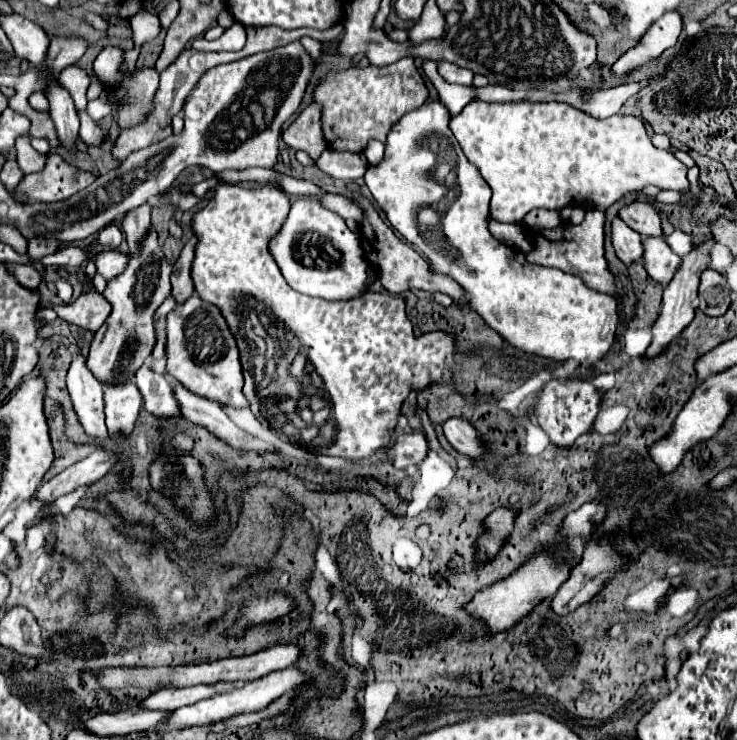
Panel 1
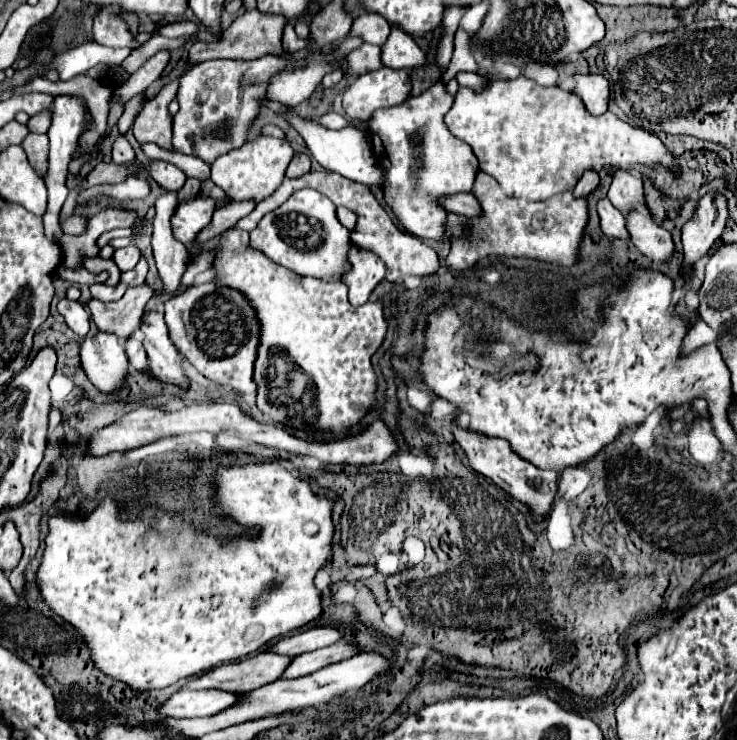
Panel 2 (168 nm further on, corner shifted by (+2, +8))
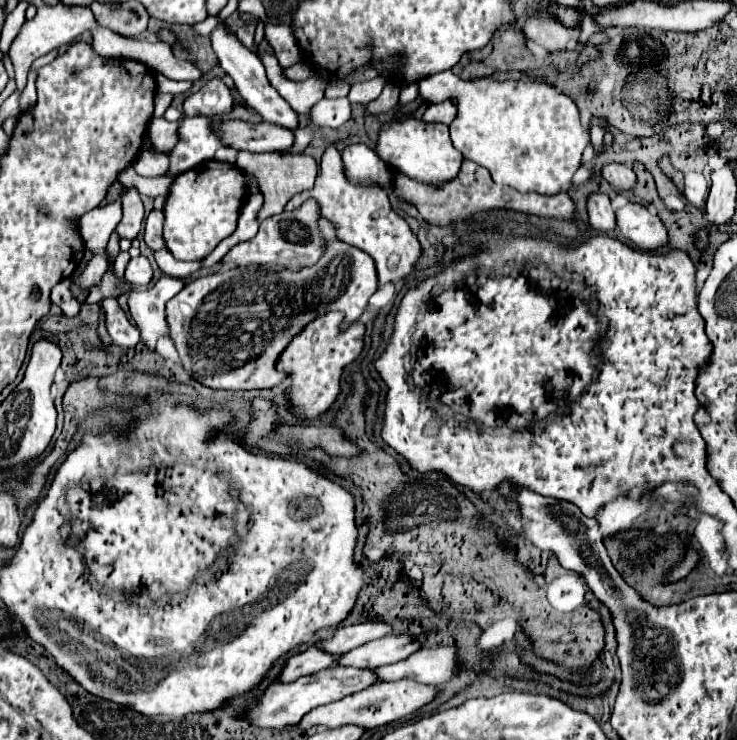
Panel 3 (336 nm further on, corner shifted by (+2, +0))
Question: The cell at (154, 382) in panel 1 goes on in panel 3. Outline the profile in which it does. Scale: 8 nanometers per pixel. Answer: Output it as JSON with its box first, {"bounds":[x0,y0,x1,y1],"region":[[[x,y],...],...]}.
{"bounds":[103,299,141,347],"region":[[[105,299],[103,301],[103,311],[105,311],[105,327],[107,333],[111,335],[113,343],[121,347],[135,347],[141,339],[141,333],[135,325],[129,323],[125,311],[119,307],[117,299]]]}

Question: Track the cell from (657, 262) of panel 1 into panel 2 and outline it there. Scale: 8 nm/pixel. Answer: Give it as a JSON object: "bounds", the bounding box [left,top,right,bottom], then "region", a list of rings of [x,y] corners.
{"bounds":[627,211,675,263],"region":[[[633,211],[627,217],[627,229],[635,247],[653,263],[665,263],[673,257],[675,245],[671,233],[657,225],[651,215]]]}

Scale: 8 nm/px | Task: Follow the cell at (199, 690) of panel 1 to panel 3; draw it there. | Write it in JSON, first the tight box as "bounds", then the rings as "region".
{"bounds":[279,647,341,683],"region":[[[309,647],[307,651],[287,659],[279,681],[293,683],[303,675],[311,675],[311,673],[317,673],[321,669],[333,667],[337,663],[337,657],[341,657],[341,655],[329,655],[329,653],[325,653],[325,651],[317,649],[317,647]]]}

